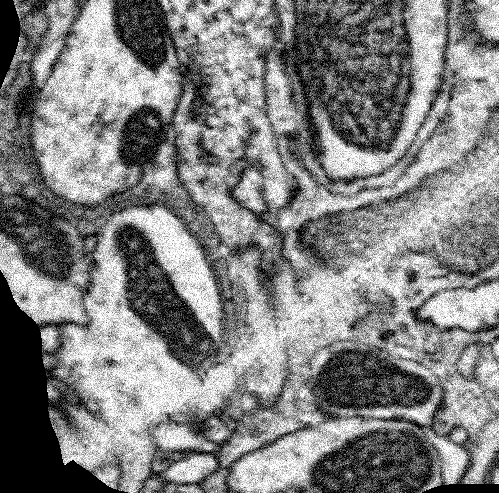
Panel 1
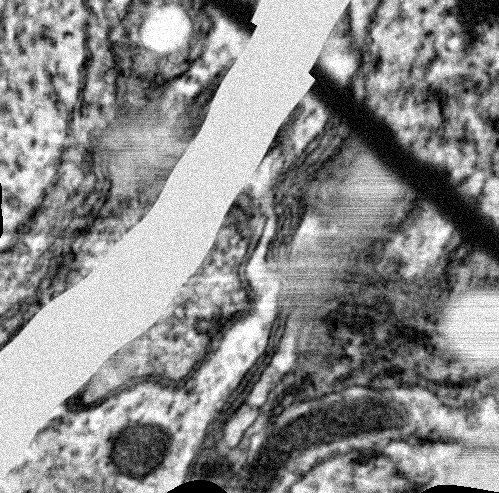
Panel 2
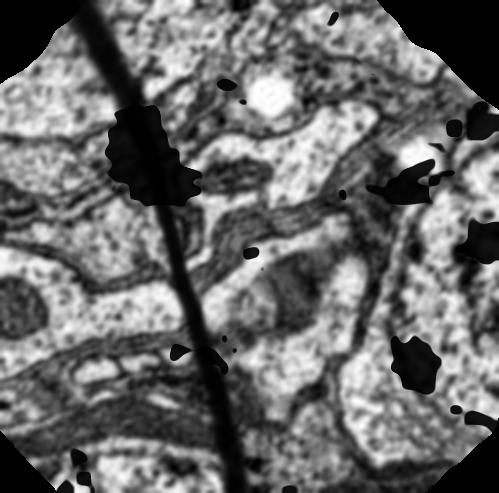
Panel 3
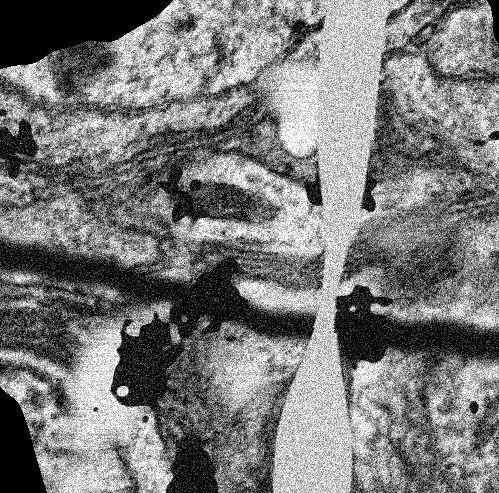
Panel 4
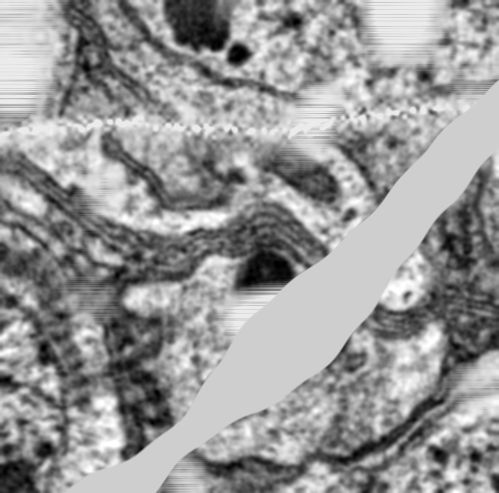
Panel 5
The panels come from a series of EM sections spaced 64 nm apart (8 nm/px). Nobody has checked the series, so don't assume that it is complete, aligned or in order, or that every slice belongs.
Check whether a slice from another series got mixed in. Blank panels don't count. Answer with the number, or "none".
1

